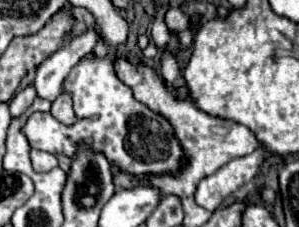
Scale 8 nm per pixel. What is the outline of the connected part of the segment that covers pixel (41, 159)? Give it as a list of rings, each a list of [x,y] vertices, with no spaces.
[[[31,150],[31,162],[33,162],[35,172],[49,172],[57,166],[57,158],[43,150]]]

